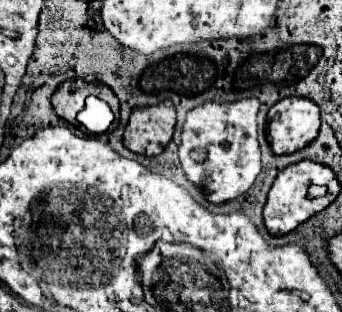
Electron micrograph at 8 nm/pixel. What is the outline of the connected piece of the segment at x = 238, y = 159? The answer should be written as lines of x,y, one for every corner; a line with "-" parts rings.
257,99
239,103
203,103
187,113
181,133
179,161
185,177
205,189
205,199
213,205
223,205
249,191
255,177
261,173
261,151
257,141

